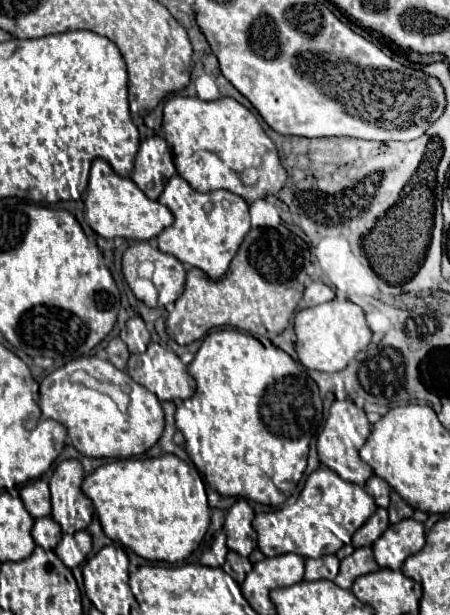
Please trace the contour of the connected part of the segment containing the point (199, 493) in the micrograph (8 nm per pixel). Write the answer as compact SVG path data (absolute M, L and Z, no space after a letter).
M175 454L103 464L83 480L81 490L95 504L103 532L147 560L169 564L185 560L209 528L211 514L205 484L199 472L193 468L189 474L189 464Z

